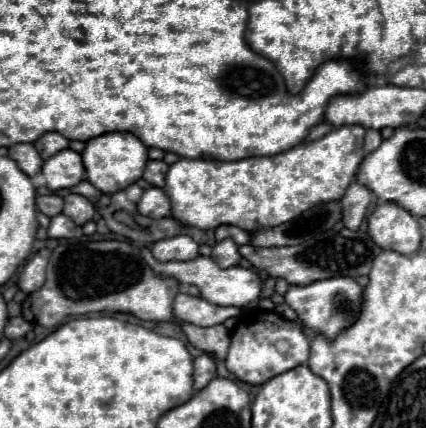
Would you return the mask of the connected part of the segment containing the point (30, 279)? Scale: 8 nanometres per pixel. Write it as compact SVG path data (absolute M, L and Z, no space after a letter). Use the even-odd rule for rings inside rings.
M40 252L34 254L26 266L22 268L20 276L18 276L18 288L26 294L38 290L42 284L44 284L44 272L46 272L46 264L48 264L48 258L42 256Z

